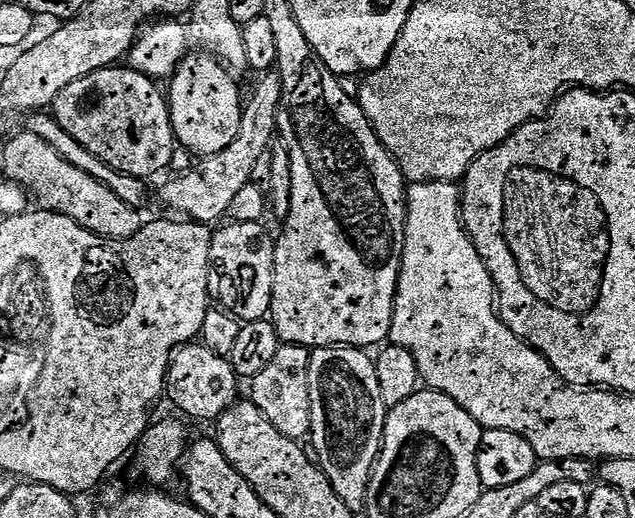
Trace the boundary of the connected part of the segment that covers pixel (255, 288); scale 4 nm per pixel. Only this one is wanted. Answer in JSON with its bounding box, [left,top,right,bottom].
[207,222,275,324]

